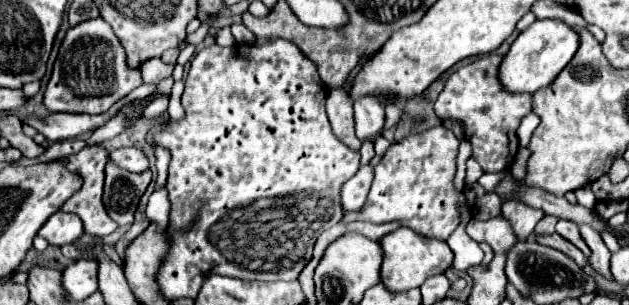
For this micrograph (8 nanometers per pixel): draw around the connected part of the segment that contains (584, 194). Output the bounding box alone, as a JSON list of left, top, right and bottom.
[574,186,596,208]

